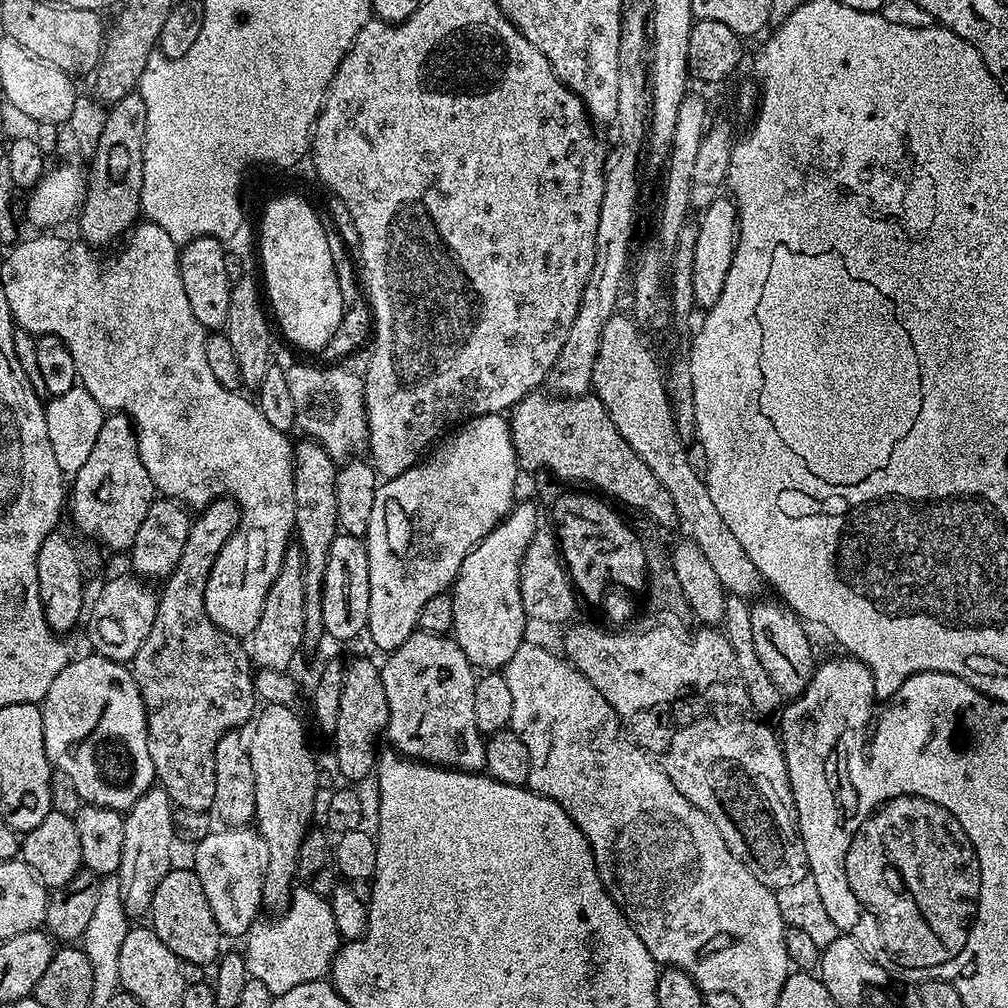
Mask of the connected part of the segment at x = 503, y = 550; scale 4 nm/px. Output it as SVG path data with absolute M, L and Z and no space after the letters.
M517 503L501 524L490 530L490 534L486 534L486 538L482 538L482 542L478 542L478 546L474 546L470 554L466 554L450 585L453 600L453 624L450 632L462 654L466 654L466 658L472 663L473 669L502 670L508 665L510 658L518 654L518 646L525 643L524 627L530 624L530 618L524 612L522 602L520 566L537 530L535 506Z

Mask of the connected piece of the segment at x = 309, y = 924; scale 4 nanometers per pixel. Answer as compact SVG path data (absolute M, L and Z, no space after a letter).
M297 887L292 893L292 900L275 918L277 920L261 919L253 924L246 937L248 975L262 982L273 997L281 996L286 990L294 990L294 986L302 986L302 982L325 979L332 960L342 947L338 926L334 926L331 903L314 894L312 888Z

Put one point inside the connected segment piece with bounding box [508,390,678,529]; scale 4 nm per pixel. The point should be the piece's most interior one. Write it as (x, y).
(575, 438)

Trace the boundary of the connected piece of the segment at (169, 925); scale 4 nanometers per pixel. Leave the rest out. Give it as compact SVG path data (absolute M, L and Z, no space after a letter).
M173 867L171 872L158 882L158 890L154 894L150 927L174 950L174 954L185 965L217 963L221 955L220 940L222 934L218 930L218 922L214 922L214 914L210 911L210 902L206 902L206 890L202 890L202 882L198 882L198 874L191 867Z

